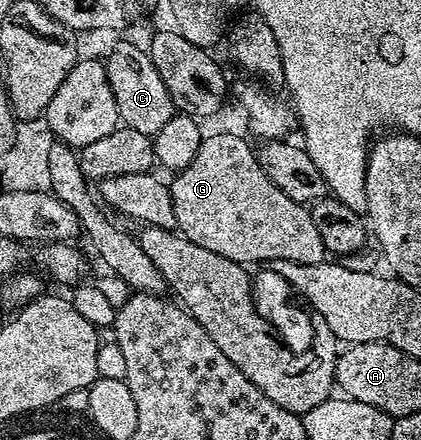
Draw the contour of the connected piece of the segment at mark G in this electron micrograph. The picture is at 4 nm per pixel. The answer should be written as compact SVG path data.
M231 131L208 134L197 149L197 157L193 157L187 168L172 179L175 180L170 180L169 186L173 197L175 227L179 234L193 241L193 245L201 245L213 253L221 253L221 257L229 257L229 261L244 265L270 265L273 261L293 261L301 265L324 262L322 238L313 225L308 208L293 201L293 197L285 197L285 193L281 193L281 189L277 189L277 185L265 177L265 169L261 169L256 148L250 147L241 136Z

